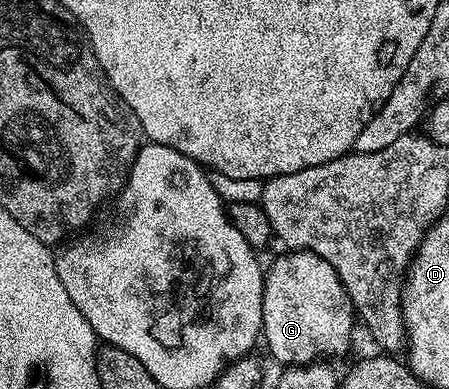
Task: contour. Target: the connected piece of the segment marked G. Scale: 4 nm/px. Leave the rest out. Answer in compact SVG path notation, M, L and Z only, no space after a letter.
M296 249L294 251L283 251L283 254L276 259L270 266L265 269L263 279L263 331L261 334L262 340L267 340L267 349L271 352L271 357L275 361L280 361L280 366L290 367L293 365L312 365L315 361L324 359L335 359L338 353L343 353L351 345L351 332L357 329L357 314L351 305L349 295L345 291L345 287L341 283L341 279L337 275L337 271L333 271L333 267L329 267L329 263L325 259L321 259L321 255L313 255L307 249Z

